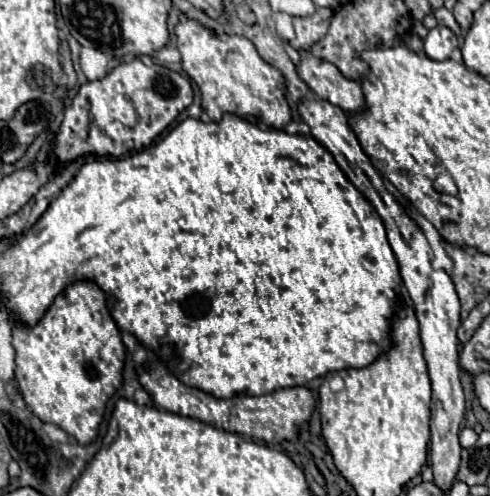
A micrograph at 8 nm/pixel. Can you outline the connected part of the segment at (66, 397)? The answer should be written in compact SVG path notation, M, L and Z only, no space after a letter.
M92 280L68 284L34 326L14 322L12 346L16 350L14 380L28 408L42 422L58 424L80 444L90 444L108 398L122 382L126 350L100 286Z

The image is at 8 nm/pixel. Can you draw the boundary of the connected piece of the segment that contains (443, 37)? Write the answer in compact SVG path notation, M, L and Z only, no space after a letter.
M446 26L432 28L428 32L426 40L424 40L424 52L426 52L428 58L434 58L434 60L446 60L446 58L450 58L454 48L458 48L458 38Z

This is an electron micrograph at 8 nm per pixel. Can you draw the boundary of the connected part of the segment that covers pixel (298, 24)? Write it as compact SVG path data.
M316 8L316 12L312 16L304 16L304 18L294 18L294 32L296 32L296 40L292 42L292 46L296 50L310 50L318 40L324 38L324 34L328 32L330 20L332 20L332 10L330 8Z

